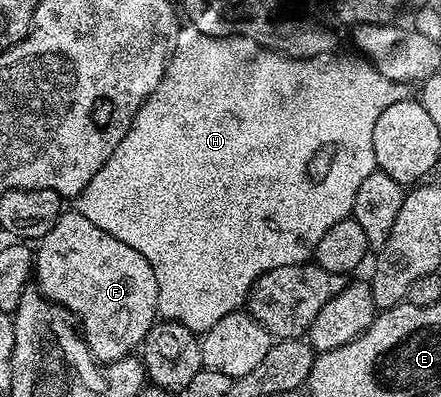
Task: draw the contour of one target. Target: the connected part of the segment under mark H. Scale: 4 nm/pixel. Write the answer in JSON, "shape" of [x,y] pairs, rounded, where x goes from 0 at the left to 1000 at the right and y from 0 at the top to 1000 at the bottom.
{"shape":[[[435,68],[404,71],[401,106],[392,111],[383,136],[383,156],[361,219],[351,219],[351,229],[342,229],[342,239],[320,262],[288,340],[279,340],[270,370],[261,370],[261,380],[252,380],[252,401],[243,401],[243,411],[234,411],[234,421],[224,421],[224,431],[215,431],[215,451],[206,451],[206,461],[197,461],[197,471],[188,471],[188,481],[170,501],[172,534],[206,552],[206,562],[215,562],[215,572],[224,572],[224,582],[243,582],[243,592],[261,592],[261,602],[270,602],[270,612],[288,612],[288,622],[306,622],[306,632],[315,632],[315,642],[324,642],[324,652],[333,652],[333,662],[342,662],[342,683],[351,683],[351,713],[361,723],[356,783],[372,806],[395,809],[424,824],[435,839],[463,844],[478,824],[488,824],[488,814],[497,814],[497,804],[506,804],[506,793],[535,788],[558,766],[569,723],[599,688],[624,673],[694,665],[717,640],[723,602],[732,602],[732,592],[741,592],[741,582],[751,582],[751,572],[760,572],[760,562],[785,554],[798,539],[805,491],[814,484],[814,461],[823,461],[823,451],[832,451],[832,441],[841,441],[855,426],[850,370],[846,368],[850,310],[859,302],[859,290],[868,290],[868,280],[878,280],[878,270],[887,270],[887,259],[921,252],[930,242],[932,224],[927,214],[907,214],[878,199],[848,164],[839,164],[825,149],[812,149],[807,141],[800,141],[803,146],[755,141],[660,144],[639,139],[617,121],[603,118],[594,106],[574,103],[565,93],[481,93]]]}

